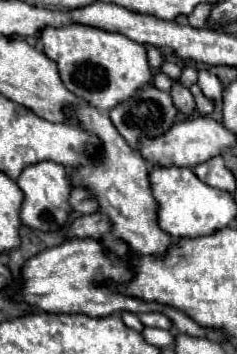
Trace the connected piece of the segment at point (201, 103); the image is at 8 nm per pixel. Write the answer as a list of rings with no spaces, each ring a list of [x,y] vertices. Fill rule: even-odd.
[[[193,84],[193,86],[191,86],[191,92],[193,92],[195,104],[197,104],[197,112],[199,112],[201,116],[211,114],[211,112],[213,112],[213,102],[211,102],[211,100],[207,100],[207,96],[203,96],[201,88],[199,88],[197,84]]]

